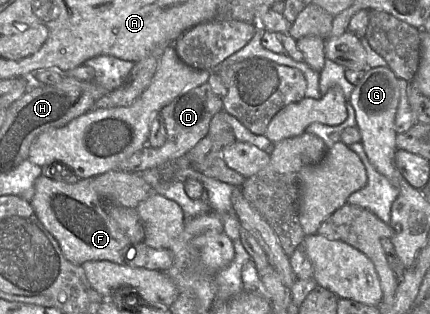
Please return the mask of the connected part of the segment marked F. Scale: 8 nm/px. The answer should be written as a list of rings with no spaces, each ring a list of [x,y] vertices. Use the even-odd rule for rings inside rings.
[[[40,175],[34,187],[34,197],[30,202],[33,210],[56,239],[67,260],[76,265],[95,260],[124,264],[125,248],[132,243],[103,209],[101,198],[94,188],[94,178],[68,184]]]

